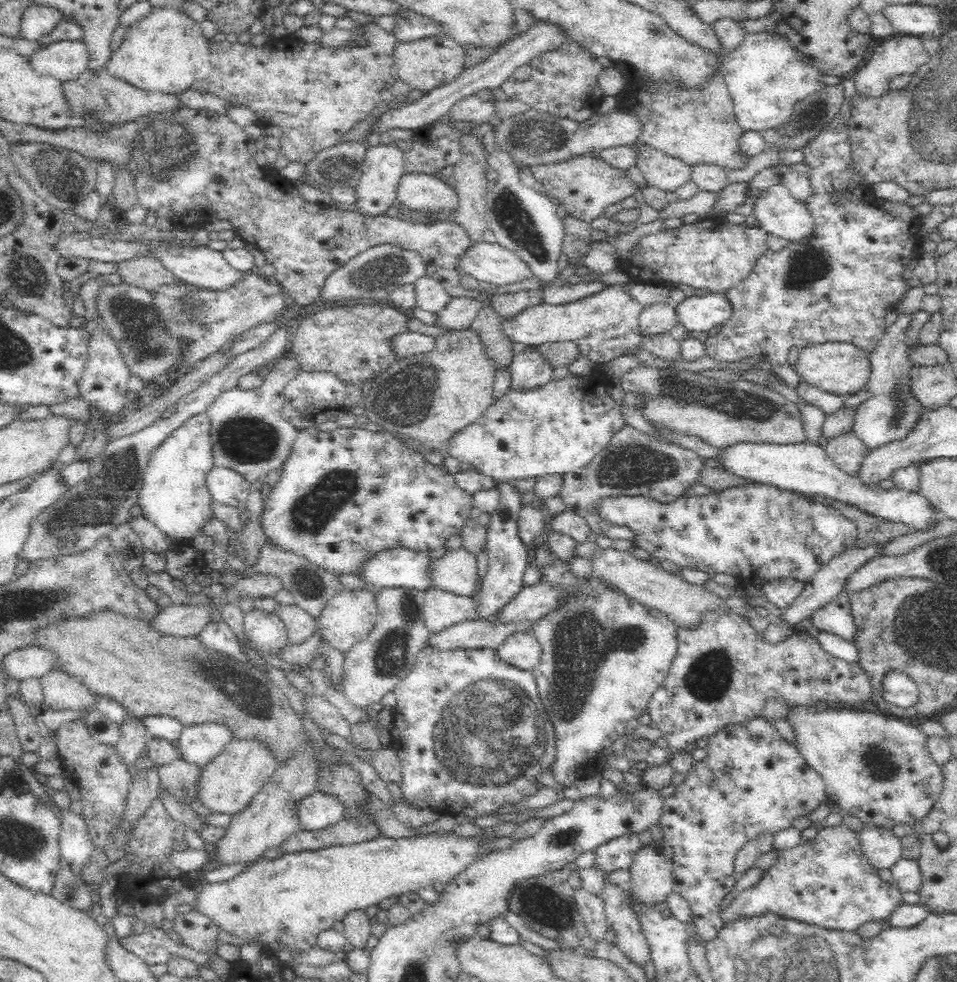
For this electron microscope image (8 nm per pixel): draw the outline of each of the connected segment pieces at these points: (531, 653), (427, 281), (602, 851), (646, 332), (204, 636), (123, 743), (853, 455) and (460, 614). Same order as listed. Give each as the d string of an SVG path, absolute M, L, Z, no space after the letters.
M531 630L515 633L496 649L504 661L527 671L538 666L542 656L542 644Z
M427 274L414 282L414 288L416 289L415 297L418 308L424 312L432 312L432 314L438 315L442 312L453 297L446 292L439 280Z
M626 834L610 840L596 851L594 868L603 872L612 872L621 869L631 869L634 858L642 844L638 834Z
M654 303L644 306L639 316L639 329L643 338L668 334L678 324L675 308L668 303Z
M208 623L203 632L200 632L201 640L204 645L218 650L222 654L230 654L231 657L240 659L240 661L248 661L246 653L242 649L236 634L232 632L232 628L226 624Z
M128 713L124 720L119 724L120 736L116 744L118 754L122 757L122 762L128 766L133 766L138 759L148 737L146 725L142 723L140 717L136 717Z
M851 431L842 432L834 438L830 438L824 447L828 457L838 465L840 470L854 476L857 476L861 462L869 451L862 440Z
M430 587L424 591L423 615L431 633L438 633L457 622L478 619L474 612L475 602L470 596L454 594L448 590Z

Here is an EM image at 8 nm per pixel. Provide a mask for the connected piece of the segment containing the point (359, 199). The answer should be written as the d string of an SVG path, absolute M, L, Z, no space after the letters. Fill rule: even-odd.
M395 143L368 146L367 156L361 166L361 175L358 184L353 186L353 204L356 210L367 217L381 217L392 206L397 205L396 188L404 176L404 151Z

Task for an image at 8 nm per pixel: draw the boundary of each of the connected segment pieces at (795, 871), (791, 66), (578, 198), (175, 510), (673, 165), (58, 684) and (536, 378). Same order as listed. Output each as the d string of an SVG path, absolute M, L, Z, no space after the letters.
M843 823L834 828L824 827L813 840L802 840L794 848L774 850L774 854L774 866L762 872L760 882L735 895L731 905L722 910L723 924L738 918L772 914L778 921L780 918L790 918L807 924L810 922L821 930L830 929L833 933L836 930L855 931L868 922L885 925L903 903L903 892L895 884L880 880L877 869L863 854L858 836Z
M769 32L745 33L743 41L732 50L725 51L722 56L718 73L724 77L727 89L733 100L734 114L742 130L760 132L767 128L785 123L791 115L793 106L807 94L824 87L820 78L826 74L819 73L815 68L803 64L799 60L796 49L780 37L772 36Z
M594 153L584 154L559 164L539 165L530 169L542 191L555 202L564 205L568 214L586 222L594 222L604 214L606 207L628 196L634 196L638 190L636 182L626 175L625 170L600 162L600 158Z
M206 414L190 418L149 456L150 462L144 473L142 488L138 492L137 505L142 510L141 515L170 540L192 542L204 532L206 524L215 519L215 501L206 482L208 474L215 467L210 421Z
M632 141L634 163L646 182L666 192L676 192L691 178L690 165L642 141Z
M53 669L39 679L44 695L44 709L84 712L96 706L96 695L75 676Z
M531 347L528 348L530 349L515 355L514 361L509 369L510 391L514 391L514 393L540 389L547 386L553 380L552 368L548 366L548 363L544 362L542 356L536 355Z

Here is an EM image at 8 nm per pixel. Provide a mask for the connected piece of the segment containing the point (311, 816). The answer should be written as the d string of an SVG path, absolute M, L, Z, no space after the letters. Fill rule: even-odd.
M317 789L305 796L298 808L301 830L321 830L341 821L346 815L346 805L338 795Z

